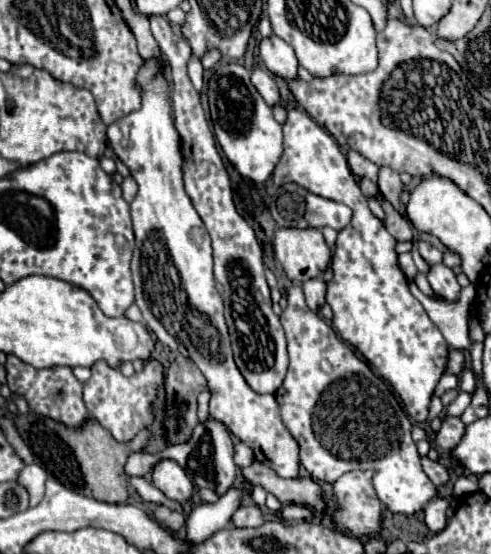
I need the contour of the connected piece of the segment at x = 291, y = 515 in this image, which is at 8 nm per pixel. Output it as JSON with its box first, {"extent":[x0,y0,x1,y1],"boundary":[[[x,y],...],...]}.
{"extent":[281,503,314,521],"boundary":[[[292,503],[281,509],[281,515],[285,521],[302,521],[312,519],[314,511],[306,506]]]}

